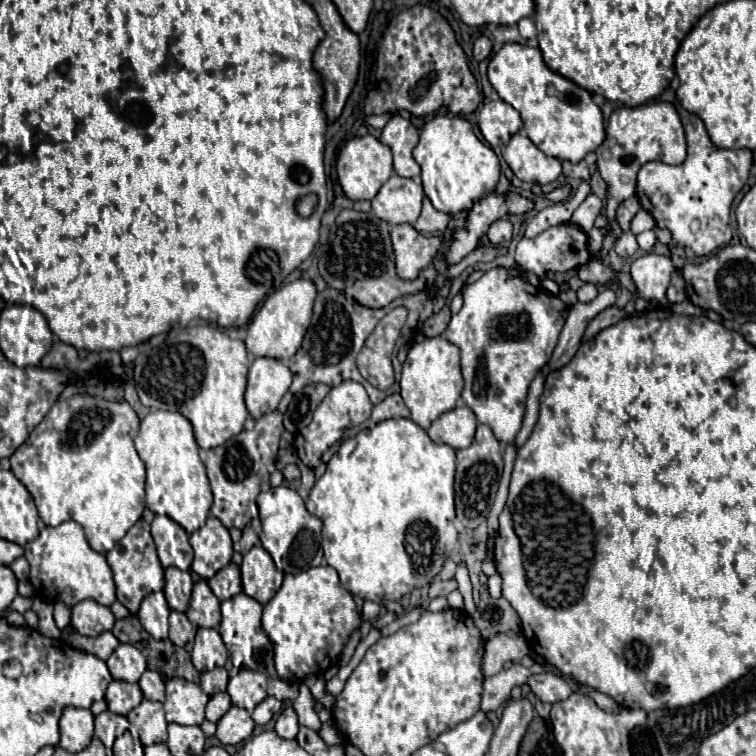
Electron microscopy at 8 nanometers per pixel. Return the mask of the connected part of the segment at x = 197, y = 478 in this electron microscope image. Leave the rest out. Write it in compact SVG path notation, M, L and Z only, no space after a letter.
M150 411L134 439L136 451L146 465L146 507L152 513L168 515L188 533L194 533L206 523L212 505L212 493L206 477L206 467L198 457L198 445L190 421L176 411Z

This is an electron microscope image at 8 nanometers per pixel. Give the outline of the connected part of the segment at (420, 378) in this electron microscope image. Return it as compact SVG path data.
M438 335L412 345L402 365L400 395L410 409L414 423L418 423L422 429L428 429L434 419L456 407L462 387L464 377L460 373L460 349L454 343L450 343L444 335Z

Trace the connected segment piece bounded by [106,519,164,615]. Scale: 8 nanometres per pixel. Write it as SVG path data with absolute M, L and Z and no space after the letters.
M142 519L116 543L116 547L112 551L106 553L108 565L112 567L114 573L114 583L116 583L116 599L134 615L140 607L140 601L148 595L148 593L156 593L162 591L164 587L164 569L158 561L156 555L156 547L150 535L150 525L144 523Z

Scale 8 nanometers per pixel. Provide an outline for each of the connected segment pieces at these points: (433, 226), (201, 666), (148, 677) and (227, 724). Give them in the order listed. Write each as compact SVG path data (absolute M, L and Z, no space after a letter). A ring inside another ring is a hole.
M426 197L422 213L420 213L418 221L414 223L414 229L420 231L420 233L424 233L424 235L442 235L446 231L448 221L450 221L450 215L436 211L432 207L432 203L428 201L428 197Z
M198 629L196 643L192 649L192 663L194 667L204 673L214 667L222 667L228 659L226 645L216 629Z
M146 671L138 681L142 693L150 701L164 701L164 679L156 671Z
M230 707L230 711L218 721L216 737L222 745L238 745L248 739L254 731L254 721L250 713L242 707Z

